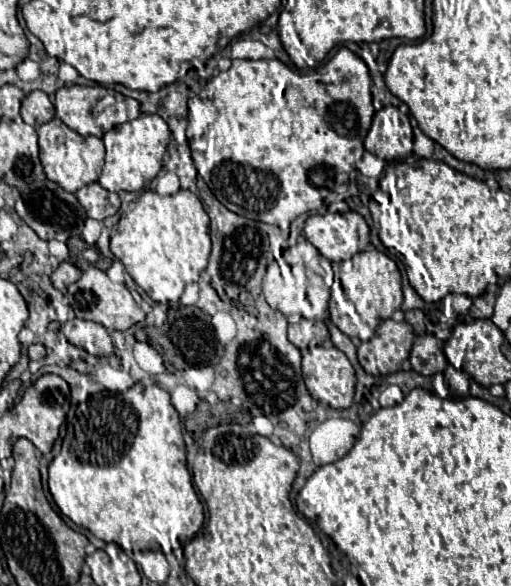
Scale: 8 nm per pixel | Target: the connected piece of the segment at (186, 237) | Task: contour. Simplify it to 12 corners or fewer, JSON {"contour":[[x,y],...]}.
{"contour":[[147,190],[111,252],[151,300],[179,302],[211,252],[191,190]]}

